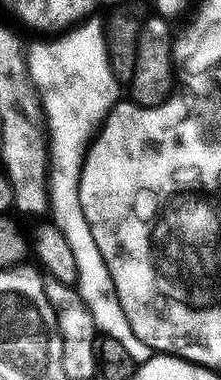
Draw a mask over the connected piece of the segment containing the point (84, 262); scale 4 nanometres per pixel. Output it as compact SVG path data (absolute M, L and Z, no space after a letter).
M91 16L59 33L51 42L30 42L26 47L26 63L30 79L40 91L41 113L48 127L50 143L50 208L48 218L53 226L60 228L68 243L72 257L76 260L78 281L76 289L84 308L92 312L92 320L99 334L112 336L119 344L128 348L128 356L141 364L150 359L150 346L132 332L124 308L120 308L120 296L116 296L116 284L112 284L112 272L100 256L100 247L88 228L84 208L80 208L80 172L86 158L86 147L92 135L110 112L111 106L119 101L120 84L112 76L106 51L106 27L103 19Z

